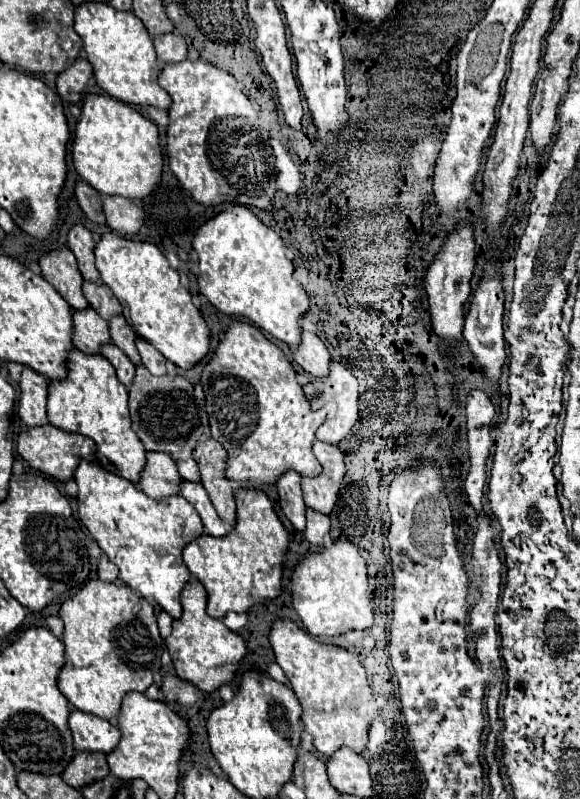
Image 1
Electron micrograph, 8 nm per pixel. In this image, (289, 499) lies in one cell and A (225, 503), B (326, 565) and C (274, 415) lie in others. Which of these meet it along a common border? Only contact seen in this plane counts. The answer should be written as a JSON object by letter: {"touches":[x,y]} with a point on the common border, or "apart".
{"A":"apart","B":"apart","C":{"touches":[287,472]}}

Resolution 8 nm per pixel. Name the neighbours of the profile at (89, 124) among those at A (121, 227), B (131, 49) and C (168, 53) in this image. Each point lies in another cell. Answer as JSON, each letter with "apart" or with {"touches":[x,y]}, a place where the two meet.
{"A":{"touches":[121,196]},"B":{"touches":[119,100]},"C":"apart"}

